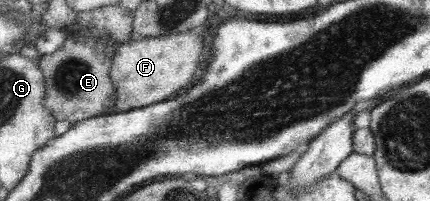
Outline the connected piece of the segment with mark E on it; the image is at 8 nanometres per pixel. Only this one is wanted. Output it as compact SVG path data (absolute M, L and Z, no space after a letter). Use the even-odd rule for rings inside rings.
M72 26L58 35L63 40L59 49L43 55L39 60L47 82L47 95L43 101L45 106L55 114L57 121L68 121L71 124L113 113L117 104L117 87L111 81L111 55L101 53L95 43L87 43L83 35L72 35Z

